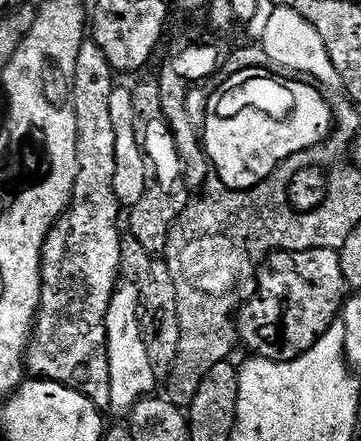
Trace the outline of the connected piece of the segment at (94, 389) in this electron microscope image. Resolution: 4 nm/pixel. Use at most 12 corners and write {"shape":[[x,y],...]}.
{"shape":[[77,51],[77,179],[43,248],[26,372],[111,409],[116,71]]}

